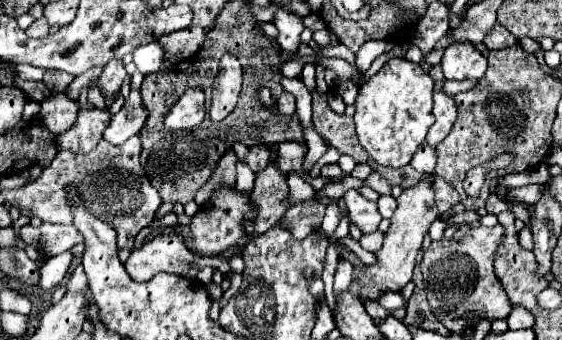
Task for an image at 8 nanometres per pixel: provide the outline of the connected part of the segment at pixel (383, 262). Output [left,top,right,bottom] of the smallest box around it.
[355,175,439,301]

